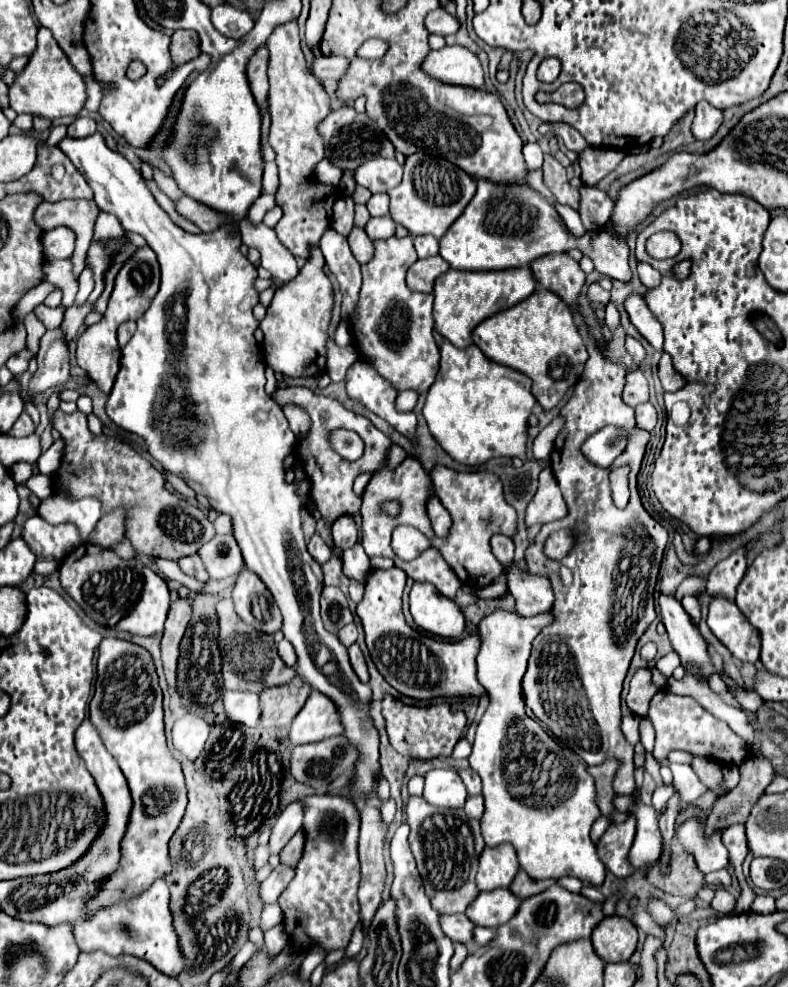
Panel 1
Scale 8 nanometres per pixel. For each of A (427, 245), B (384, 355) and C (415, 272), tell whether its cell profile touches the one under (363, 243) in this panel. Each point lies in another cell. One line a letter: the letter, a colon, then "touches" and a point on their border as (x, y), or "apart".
A: apart
B: touches (372, 255)
C: apart

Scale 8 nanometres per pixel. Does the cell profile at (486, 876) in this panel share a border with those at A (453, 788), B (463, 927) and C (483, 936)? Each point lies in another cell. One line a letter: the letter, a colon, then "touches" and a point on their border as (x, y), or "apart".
A: apart
B: apart
C: apart

